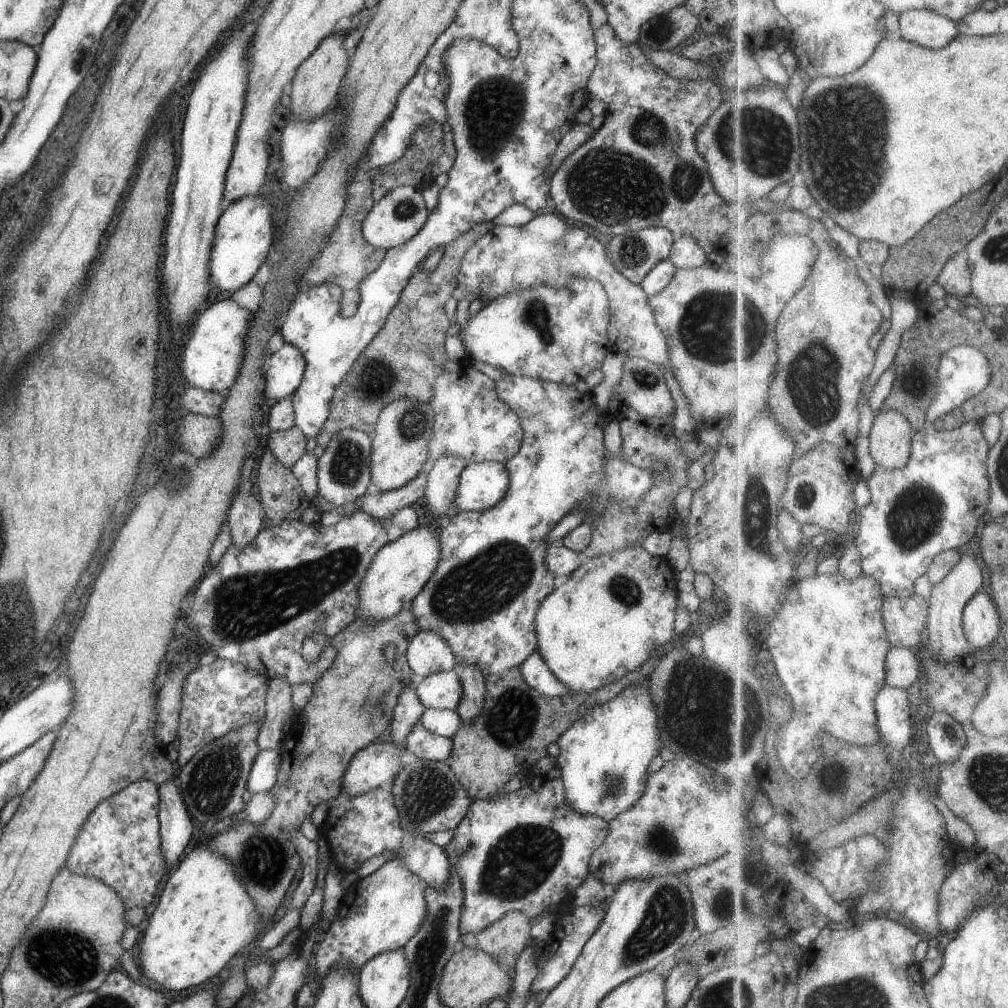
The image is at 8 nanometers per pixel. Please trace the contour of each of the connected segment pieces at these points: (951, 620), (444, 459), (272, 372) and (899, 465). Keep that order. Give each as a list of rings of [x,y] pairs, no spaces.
[[[971,551],[964,553],[956,568],[942,581],[935,585],[931,595],[931,613],[929,624],[929,650],[941,663],[951,663],[956,659],[966,658],[979,651],[967,636],[965,629],[965,610],[972,599],[982,591],[986,576],[978,558]]]
[[[444,455],[436,459],[427,472],[426,505],[441,528],[447,522],[448,508],[453,505],[461,472],[468,464],[466,459]]]
[[[285,342],[280,350],[272,352],[264,374],[266,400],[275,403],[291,397],[303,381],[306,363],[302,350],[290,343]]]
[[[899,410],[880,412],[872,433],[872,454],[882,468],[903,469],[913,455],[915,428]]]

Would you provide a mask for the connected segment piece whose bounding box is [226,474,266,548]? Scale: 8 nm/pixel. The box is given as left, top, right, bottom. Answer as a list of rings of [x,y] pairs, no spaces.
[[[248,474],[242,476],[238,494],[233,498],[227,512],[226,524],[230,529],[232,545],[245,547],[256,538],[265,526],[262,503],[250,491],[252,483]]]

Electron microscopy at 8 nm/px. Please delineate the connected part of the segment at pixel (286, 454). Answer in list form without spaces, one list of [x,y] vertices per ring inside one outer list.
[[[296,426],[287,431],[271,431],[266,448],[291,470],[306,453],[307,439],[307,436]]]

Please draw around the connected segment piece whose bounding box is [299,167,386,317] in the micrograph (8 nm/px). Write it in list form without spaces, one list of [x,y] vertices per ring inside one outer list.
[[[370,169],[365,173],[358,173],[347,186],[346,206],[334,227],[327,236],[325,245],[318,251],[318,256],[311,260],[310,266],[303,270],[299,278],[300,285],[315,287],[324,283],[336,285],[341,290],[340,314],[351,317],[356,314],[361,296],[359,284],[370,273],[373,273],[384,260],[386,251],[367,243],[363,235],[363,220],[373,207],[372,190],[376,175],[382,174],[380,169]]]

